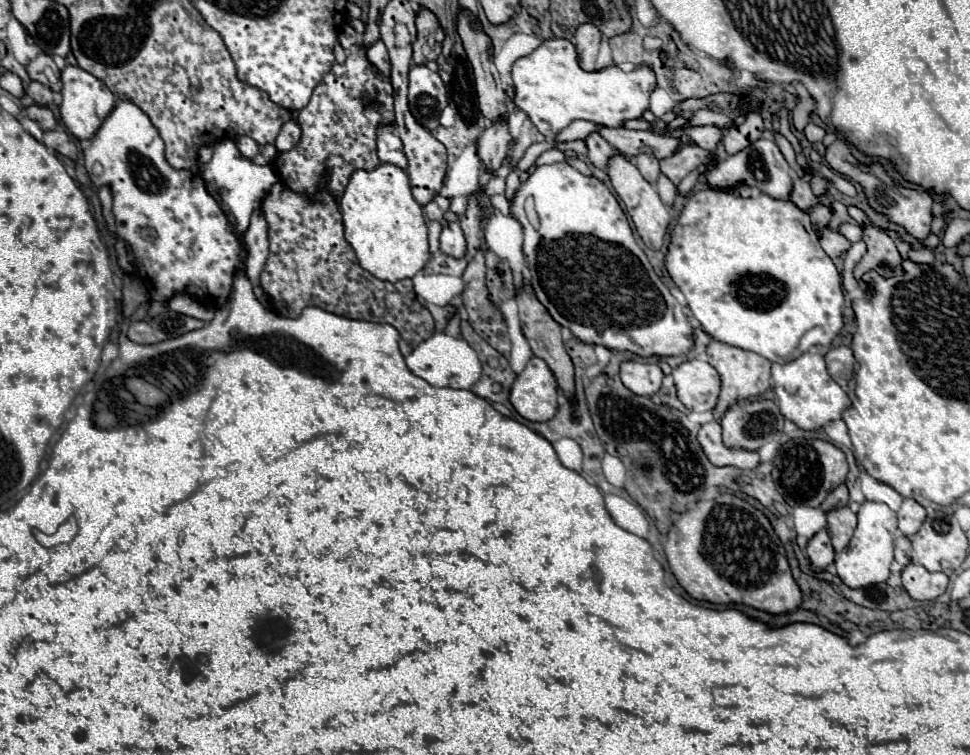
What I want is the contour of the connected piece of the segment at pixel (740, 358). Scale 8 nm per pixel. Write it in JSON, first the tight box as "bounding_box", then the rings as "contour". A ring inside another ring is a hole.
{"bounding_box":[707,341,771,421],"contour":[[[711,341],[707,345],[707,363],[715,367],[715,371],[719,373],[719,379],[721,379],[721,393],[719,393],[717,405],[711,409],[715,421],[721,421],[725,411],[731,409],[733,405],[737,405],[739,401],[763,395],[771,389],[771,361],[767,361],[765,357],[761,357],[757,353],[729,347],[721,341]]]}

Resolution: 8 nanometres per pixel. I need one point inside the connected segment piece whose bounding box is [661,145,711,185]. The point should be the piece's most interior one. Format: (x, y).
(689, 157)

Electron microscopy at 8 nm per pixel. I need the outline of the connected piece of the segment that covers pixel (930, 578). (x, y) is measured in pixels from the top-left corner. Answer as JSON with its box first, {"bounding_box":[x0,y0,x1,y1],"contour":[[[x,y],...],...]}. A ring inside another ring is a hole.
{"bounding_box":[903,563,947,601],"contour":[[[909,563],[903,569],[903,587],[905,591],[917,601],[933,601],[947,589],[947,575],[945,573],[931,573],[923,565]]]}

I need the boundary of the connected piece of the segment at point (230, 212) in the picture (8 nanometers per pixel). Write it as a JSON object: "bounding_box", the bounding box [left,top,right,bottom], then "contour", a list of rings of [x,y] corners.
{"bounding_box":[201,139,279,239],"contour":[[[231,139],[215,143],[211,161],[201,165],[201,177],[205,177],[205,181],[213,181],[215,187],[219,189],[221,209],[225,211],[225,215],[231,221],[233,231],[239,239],[243,239],[245,231],[249,229],[249,219],[251,219],[255,207],[261,205],[261,201],[265,197],[265,189],[269,189],[273,183],[279,181],[279,175],[275,173],[275,169],[271,165],[255,165],[251,159],[241,155],[241,151],[235,147],[235,143]]]}

